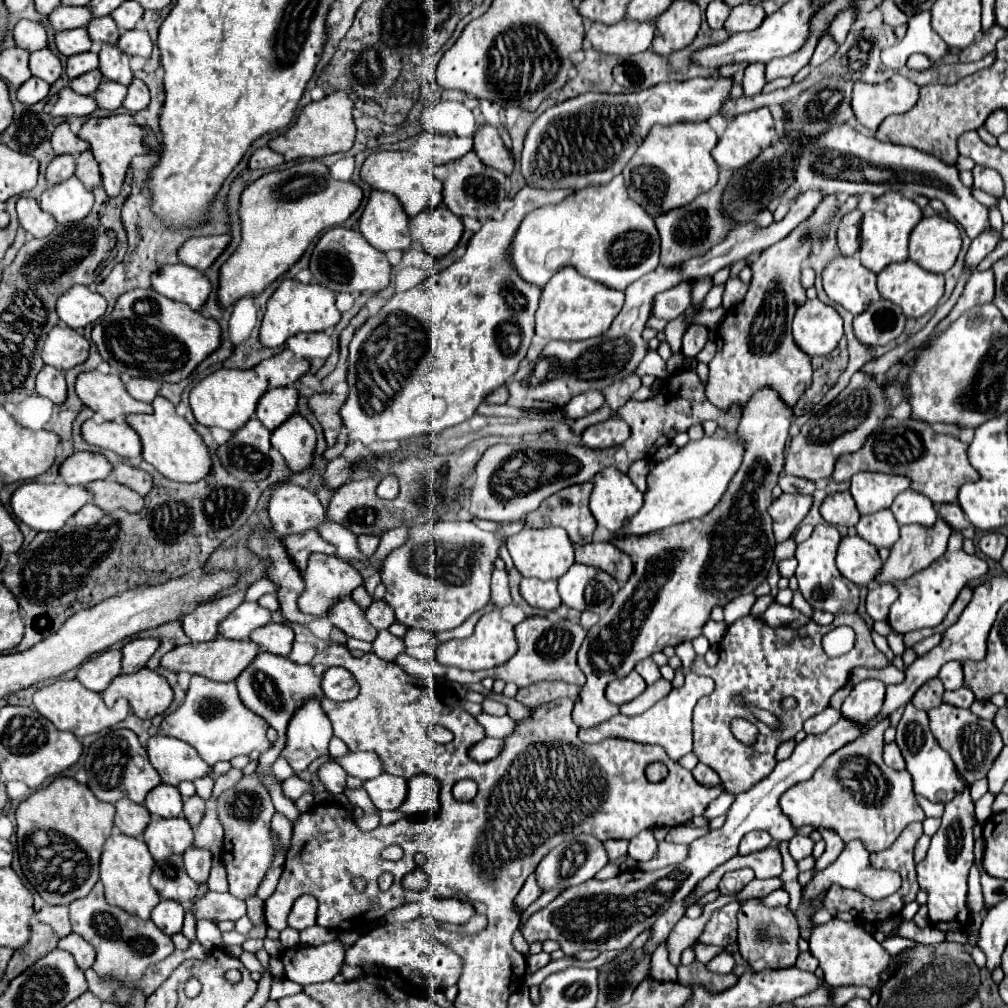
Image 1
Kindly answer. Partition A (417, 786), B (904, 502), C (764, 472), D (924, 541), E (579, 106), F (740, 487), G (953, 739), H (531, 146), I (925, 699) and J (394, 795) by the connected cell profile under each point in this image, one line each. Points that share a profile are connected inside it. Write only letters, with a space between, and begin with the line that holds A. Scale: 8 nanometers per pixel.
A
B
C F
D
E H
G
I
J

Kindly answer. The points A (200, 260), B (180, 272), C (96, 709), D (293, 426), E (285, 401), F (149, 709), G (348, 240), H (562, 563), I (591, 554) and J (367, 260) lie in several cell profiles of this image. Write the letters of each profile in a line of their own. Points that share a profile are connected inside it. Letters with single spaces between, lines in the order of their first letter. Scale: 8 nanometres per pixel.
A
B
C
D
E
F
G J
H
I

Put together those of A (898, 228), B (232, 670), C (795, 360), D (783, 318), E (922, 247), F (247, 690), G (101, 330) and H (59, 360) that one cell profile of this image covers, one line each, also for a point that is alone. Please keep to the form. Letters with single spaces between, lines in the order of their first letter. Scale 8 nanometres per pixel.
A
B
C D
E
F
G
H

